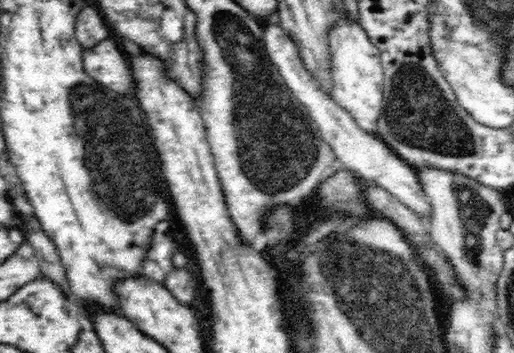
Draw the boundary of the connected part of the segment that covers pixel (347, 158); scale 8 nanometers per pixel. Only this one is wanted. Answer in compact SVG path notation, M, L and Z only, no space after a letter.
M266 22L262 25L262 31L264 31L264 46L267 55L278 69L292 94L308 109L310 118L320 129L322 140L331 146L338 163L354 172L362 180L374 180L377 186L397 196L398 200L410 210L417 212L422 217L430 218L431 203L420 184L417 170L394 155L384 141L373 133L360 128L348 112L320 89L320 83L306 69L306 65L298 53L298 47L280 25Z

